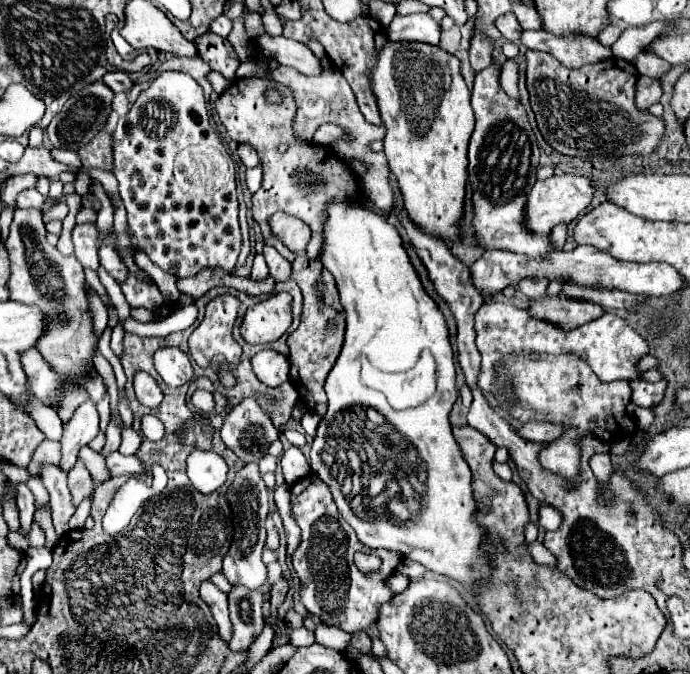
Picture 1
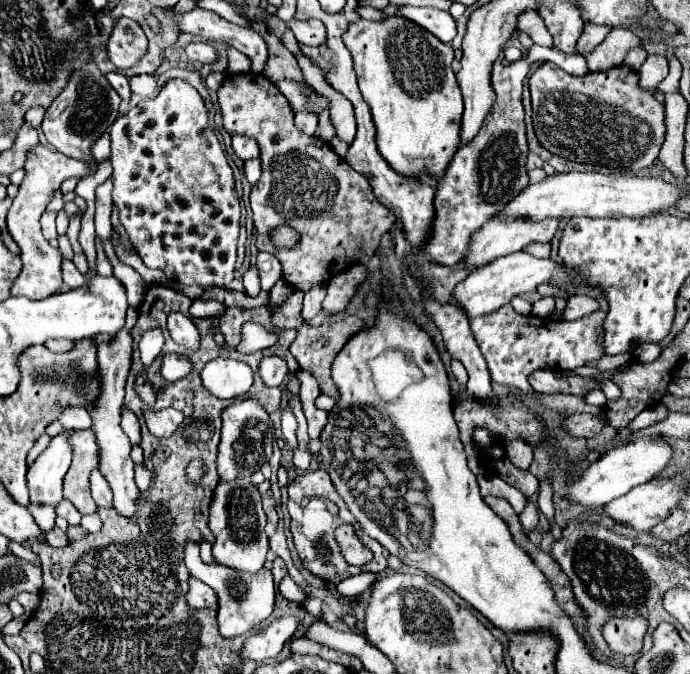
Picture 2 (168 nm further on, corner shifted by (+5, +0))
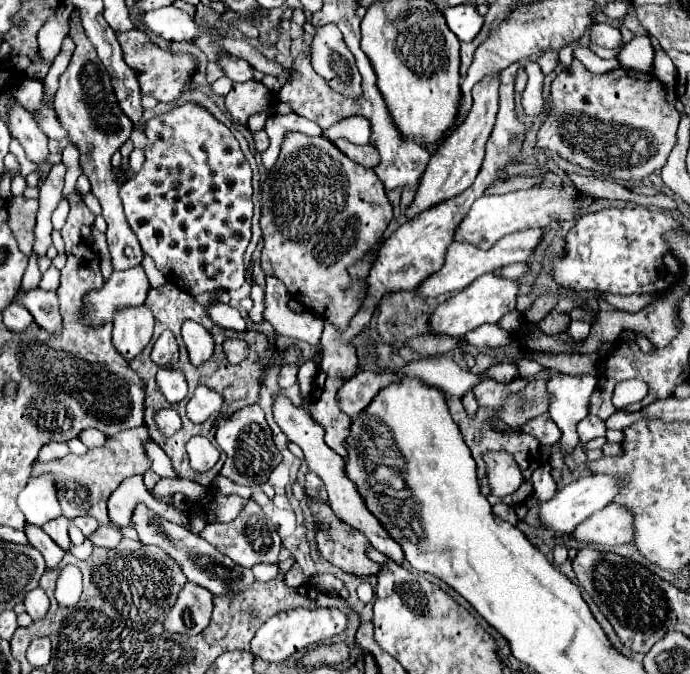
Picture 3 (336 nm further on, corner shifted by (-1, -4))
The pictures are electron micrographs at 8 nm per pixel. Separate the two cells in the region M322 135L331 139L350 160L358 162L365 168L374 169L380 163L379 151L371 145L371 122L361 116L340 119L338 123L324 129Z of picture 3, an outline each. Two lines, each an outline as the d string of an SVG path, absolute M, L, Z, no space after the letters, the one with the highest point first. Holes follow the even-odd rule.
M349 116L340 119L334 125L329 125L329 127L324 129L322 135L327 139L331 139L333 143L338 138L345 138L352 144L370 145L372 143L371 122L368 122L367 119L361 116Z
M338 138L335 146L346 154L350 160L358 162L361 166L374 169L380 163L379 151L376 151L375 146L370 145L357 145L352 144L345 138Z

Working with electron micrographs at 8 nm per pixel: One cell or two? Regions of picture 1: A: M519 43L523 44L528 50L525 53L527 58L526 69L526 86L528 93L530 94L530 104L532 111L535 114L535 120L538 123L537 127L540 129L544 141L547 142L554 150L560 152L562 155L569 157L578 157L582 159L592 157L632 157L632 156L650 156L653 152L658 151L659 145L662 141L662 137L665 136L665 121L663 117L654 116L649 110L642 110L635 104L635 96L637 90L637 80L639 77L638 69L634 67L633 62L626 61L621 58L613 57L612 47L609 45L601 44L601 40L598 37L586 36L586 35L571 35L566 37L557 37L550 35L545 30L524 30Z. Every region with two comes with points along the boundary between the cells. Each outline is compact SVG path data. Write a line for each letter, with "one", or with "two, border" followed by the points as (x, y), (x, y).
A: two, border (528, 49), (546, 51), (571, 68), (612, 57)

